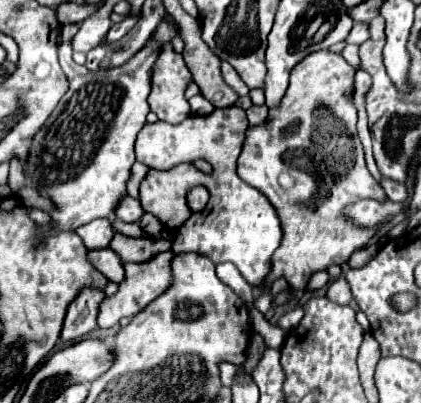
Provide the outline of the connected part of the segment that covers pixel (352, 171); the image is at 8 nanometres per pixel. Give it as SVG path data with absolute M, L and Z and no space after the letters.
M321 50L305 56L291 70L289 86L279 106L269 108L269 118L261 126L249 126L243 150L237 160L237 174L273 204L283 230L283 240L271 258L271 272L267 282L285 278L293 290L305 290L307 280L331 264L343 264L355 250L367 246L375 230L359 228L343 218L343 208L363 198L385 202L387 196L379 182L369 174L363 158L363 146L357 138L357 110L351 104L355 68L349 66L341 54Z

